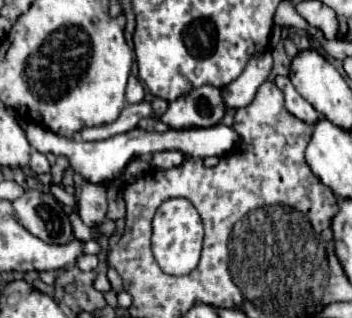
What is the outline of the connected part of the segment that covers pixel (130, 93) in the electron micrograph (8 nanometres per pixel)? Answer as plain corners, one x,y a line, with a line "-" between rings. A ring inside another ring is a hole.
131,75
129,83
127,83
127,101
129,103
141,103
143,97
145,97
145,91
143,91
141,81
135,75

